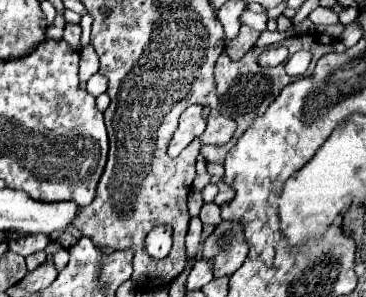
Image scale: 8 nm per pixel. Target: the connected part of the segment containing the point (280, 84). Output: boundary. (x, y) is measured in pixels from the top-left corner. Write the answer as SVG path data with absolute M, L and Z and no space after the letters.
M249 51L241 61L229 61L229 57L223 53L215 65L215 83L217 83L217 93L221 99L221 113L235 119L237 121L237 131L233 135L233 139L229 143L225 143L223 147L215 147L215 145L205 145L201 147L201 155L209 161L209 163L223 163L227 151L233 147L233 143L245 133L245 129L253 123L253 117L263 115L265 109L275 101L275 97L279 95L279 91L293 83L297 77L291 77L285 73L285 65L277 65L273 69L263 69L257 65L257 55L259 51Z

